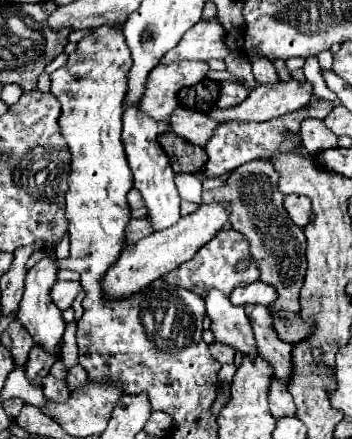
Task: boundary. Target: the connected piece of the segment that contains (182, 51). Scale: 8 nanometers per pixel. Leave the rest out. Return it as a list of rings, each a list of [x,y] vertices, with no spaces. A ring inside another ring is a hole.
[[[212,18],[208,22],[198,22],[184,34],[180,44],[172,48],[164,58],[160,58],[158,64],[170,64],[178,60],[210,60],[210,58],[226,58],[228,46],[224,44],[224,28],[218,22],[218,18]]]

